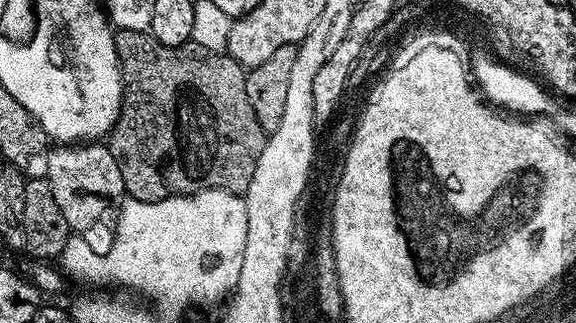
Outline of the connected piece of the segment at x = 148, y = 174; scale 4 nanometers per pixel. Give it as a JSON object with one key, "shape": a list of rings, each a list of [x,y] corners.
{"shape":[[[115,30],[115,47],[119,57],[119,71],[123,74],[123,103],[119,109],[119,119],[109,135],[109,147],[113,160],[117,162],[124,180],[124,188],[139,198],[162,198],[175,192],[195,190],[195,186],[212,186],[221,182],[223,160],[233,160],[237,144],[251,144],[251,128],[257,128],[257,116],[249,104],[249,95],[243,93],[243,75],[247,70],[241,63],[233,63],[219,57],[219,51],[201,48],[197,43],[189,41],[183,46],[166,46],[161,44],[149,32],[142,30]]]}

